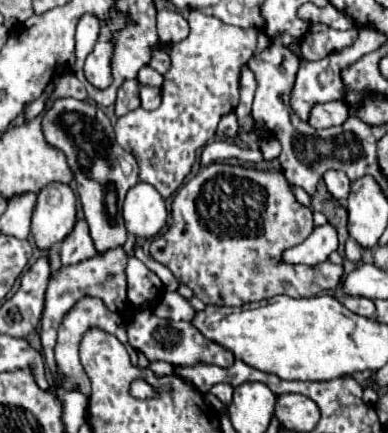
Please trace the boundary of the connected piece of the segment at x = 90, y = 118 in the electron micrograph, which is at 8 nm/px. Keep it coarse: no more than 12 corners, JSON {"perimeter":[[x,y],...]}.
{"perimeter":[[91,100],[43,112],[99,254],[123,246],[139,166]]}

